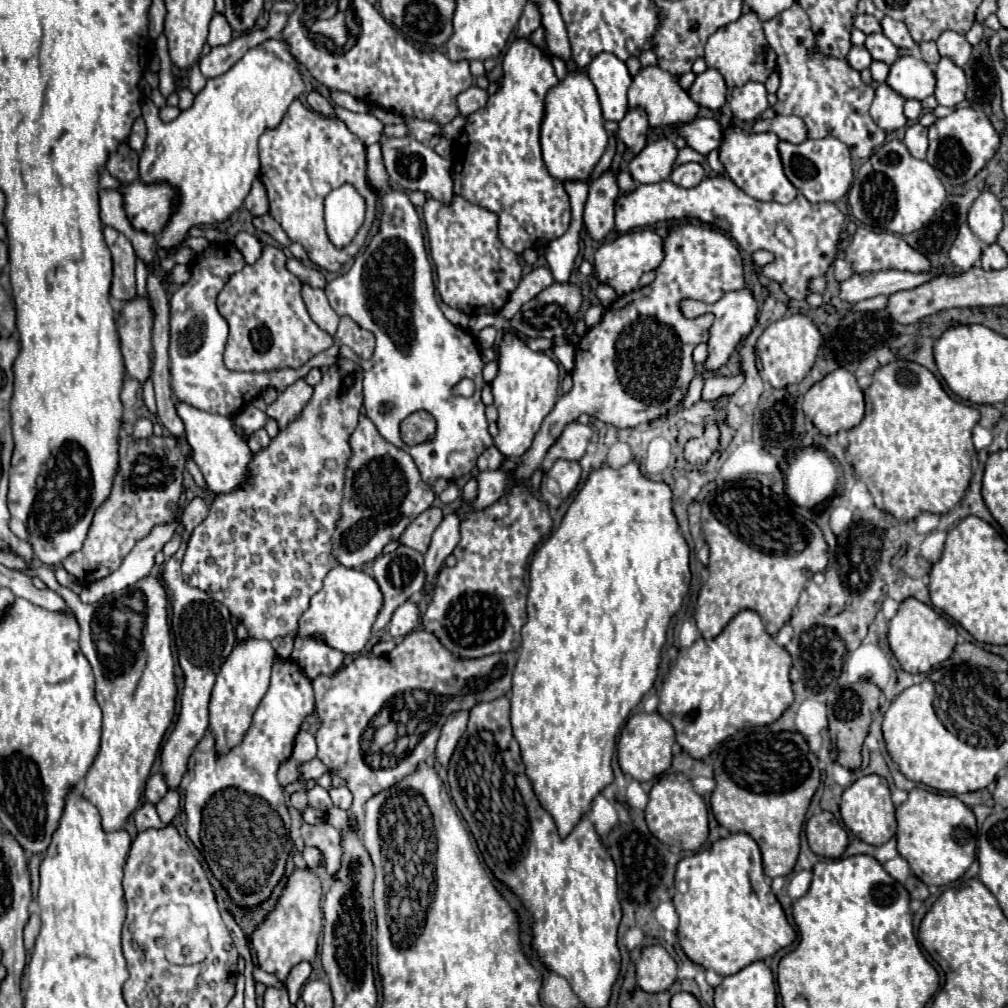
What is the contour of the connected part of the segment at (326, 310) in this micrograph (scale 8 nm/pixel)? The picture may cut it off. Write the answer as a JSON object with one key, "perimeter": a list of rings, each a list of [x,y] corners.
{"perimeter":[[[302,286],[302,298],[306,302],[306,308],[310,312],[310,318],[324,330],[328,332],[330,336],[336,334],[336,328],[338,328],[338,314],[330,308],[326,296],[324,296],[324,290],[318,290],[318,288],[310,288],[310,286]]]}

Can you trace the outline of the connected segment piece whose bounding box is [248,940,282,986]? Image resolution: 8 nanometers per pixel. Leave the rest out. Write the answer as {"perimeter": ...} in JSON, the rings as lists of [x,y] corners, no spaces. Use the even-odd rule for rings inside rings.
{"perimeter":[[[248,940],[248,948],[250,948],[250,954],[252,954],[252,964],[254,964],[254,970],[252,970],[254,982],[260,982],[260,984],[264,984],[264,986],[282,986],[282,984],[280,984],[272,974],[262,972],[262,968],[260,968],[260,966],[258,966],[258,962],[256,962],[256,954],[254,954],[254,948],[252,948],[250,940]]]}

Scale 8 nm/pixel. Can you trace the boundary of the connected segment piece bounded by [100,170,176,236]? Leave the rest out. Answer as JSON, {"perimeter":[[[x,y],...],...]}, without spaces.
{"perimeter":[[[108,170],[100,172],[100,188],[102,190],[118,190],[124,198],[124,210],[134,230],[158,236],[168,222],[174,208],[174,188],[168,184],[142,184],[130,182],[120,184],[116,178],[108,174]]]}

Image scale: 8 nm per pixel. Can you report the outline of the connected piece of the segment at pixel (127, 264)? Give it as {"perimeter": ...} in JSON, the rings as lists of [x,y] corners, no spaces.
{"perimeter":[[[108,226],[104,228],[104,238],[112,252],[112,262],[114,262],[114,280],[112,280],[110,294],[118,300],[132,300],[136,296],[134,248],[128,242],[128,238],[124,238],[124,234],[120,234],[118,230],[112,230]]]}

